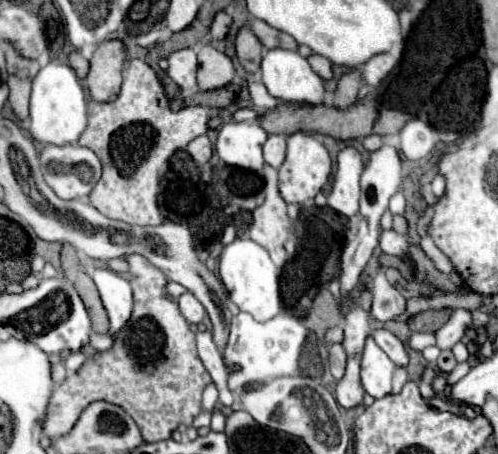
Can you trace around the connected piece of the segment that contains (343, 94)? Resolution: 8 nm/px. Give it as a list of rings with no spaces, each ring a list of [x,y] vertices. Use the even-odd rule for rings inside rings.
[[[349,70],[349,74],[345,74],[335,90],[335,100],[333,106],[335,108],[349,108],[357,102],[357,90],[361,86],[361,74],[359,70]]]

